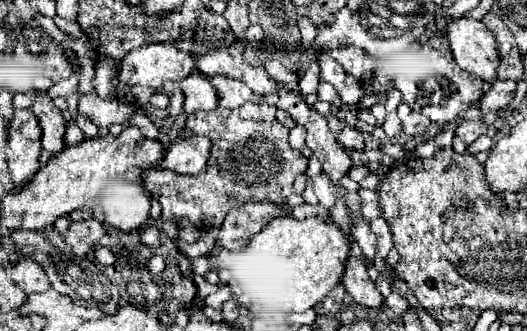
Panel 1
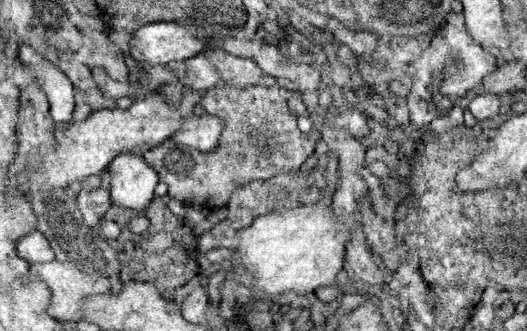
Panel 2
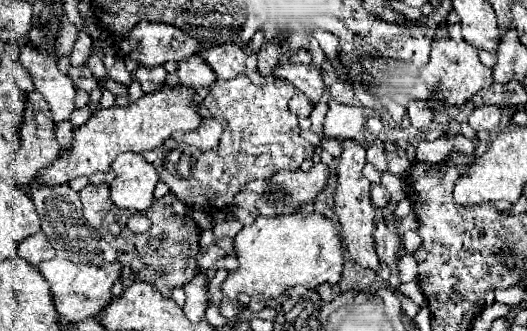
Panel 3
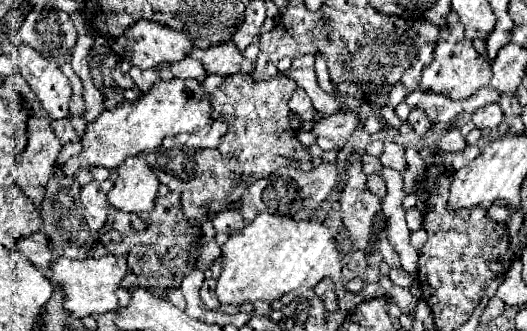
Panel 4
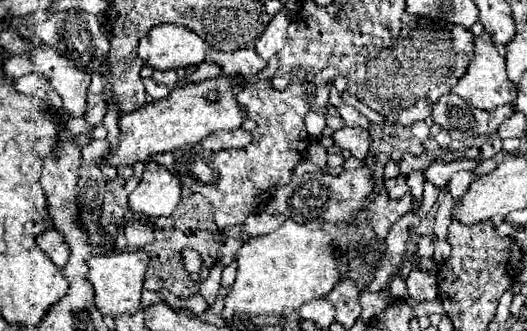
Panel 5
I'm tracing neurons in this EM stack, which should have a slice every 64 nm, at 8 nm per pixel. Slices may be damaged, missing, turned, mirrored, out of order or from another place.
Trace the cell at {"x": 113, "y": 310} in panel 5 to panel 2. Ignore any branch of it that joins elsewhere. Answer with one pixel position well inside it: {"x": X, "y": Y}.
{"x": 69, "y": 288}

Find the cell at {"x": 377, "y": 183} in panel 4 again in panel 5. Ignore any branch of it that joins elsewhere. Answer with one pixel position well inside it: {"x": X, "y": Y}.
{"x": 397, "y": 189}

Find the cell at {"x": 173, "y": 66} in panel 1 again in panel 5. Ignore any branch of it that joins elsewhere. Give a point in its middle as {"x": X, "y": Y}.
{"x": 170, "y": 48}

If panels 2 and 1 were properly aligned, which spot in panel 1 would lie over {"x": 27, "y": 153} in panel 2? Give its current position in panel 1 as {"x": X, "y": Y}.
{"x": 20, "y": 183}

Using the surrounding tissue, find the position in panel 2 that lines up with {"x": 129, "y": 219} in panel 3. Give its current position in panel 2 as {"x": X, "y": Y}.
{"x": 128, "y": 219}

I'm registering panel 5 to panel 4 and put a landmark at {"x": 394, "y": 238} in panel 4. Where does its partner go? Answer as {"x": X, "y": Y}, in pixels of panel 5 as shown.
{"x": 413, "y": 248}

